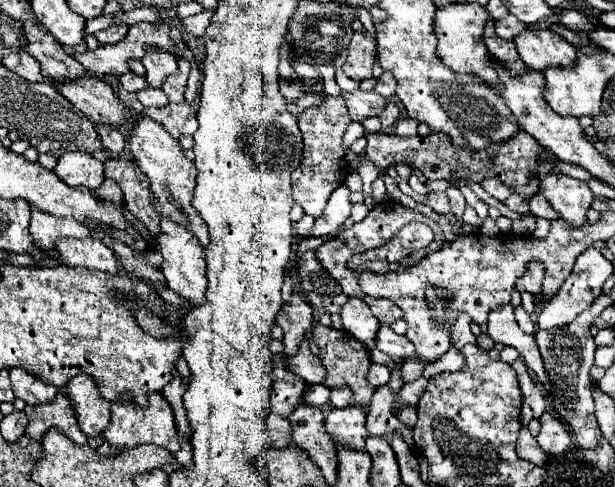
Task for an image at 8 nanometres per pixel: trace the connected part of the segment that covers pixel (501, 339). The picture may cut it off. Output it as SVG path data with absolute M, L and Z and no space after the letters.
M504 304L504 308L494 308L488 314L488 336L498 344L516 348L524 358L526 366L534 370L534 374L540 378L540 382L548 384L548 374L544 370L542 356L536 348L536 340L534 336L528 336L518 328L514 320L514 308L510 304Z

